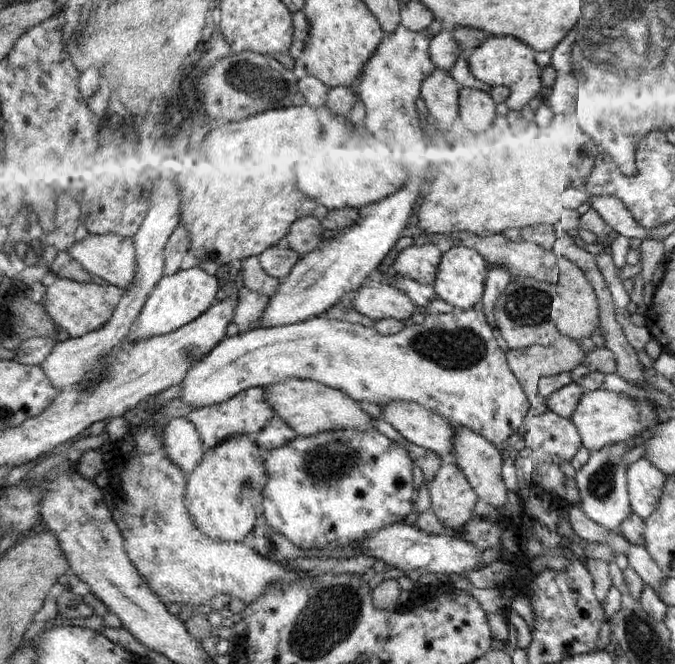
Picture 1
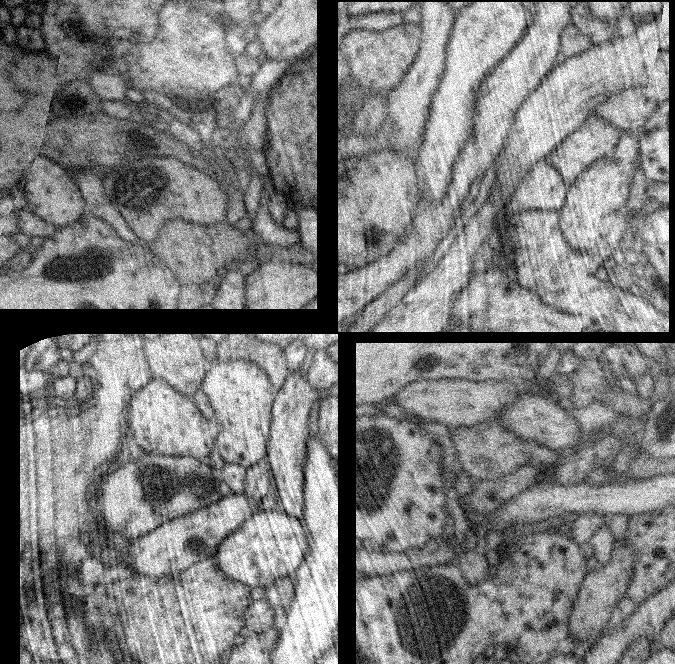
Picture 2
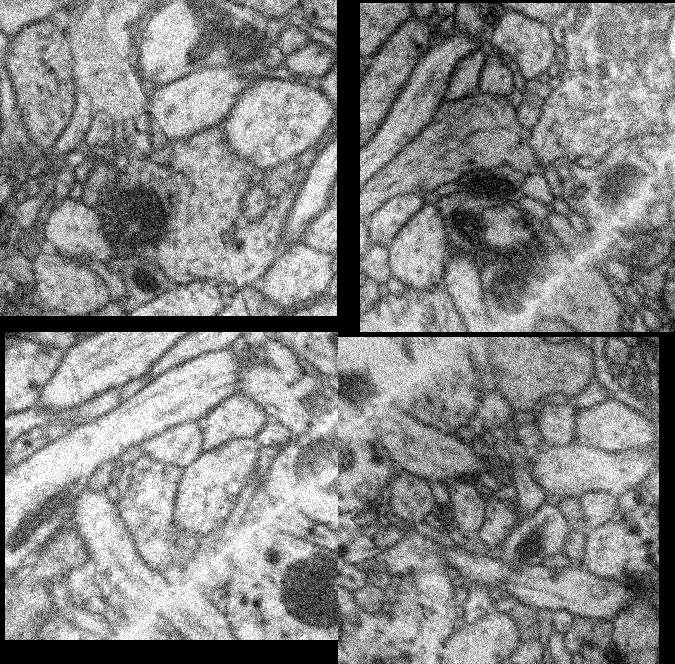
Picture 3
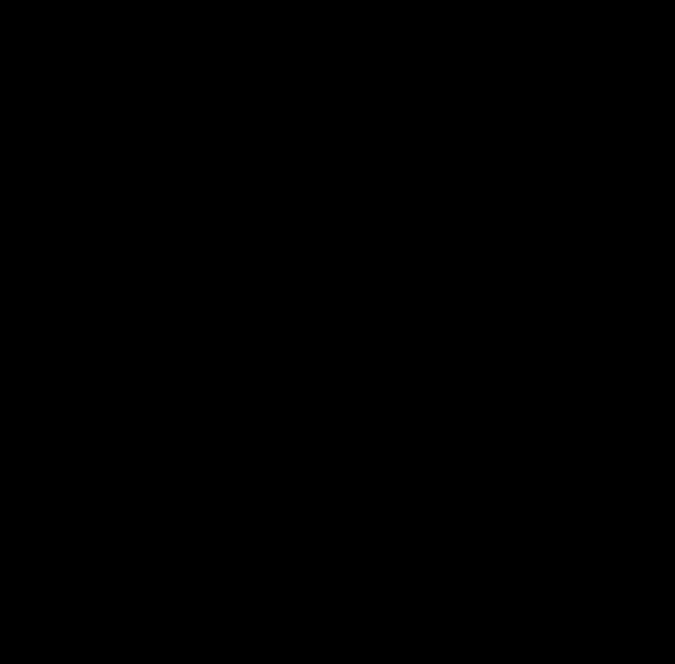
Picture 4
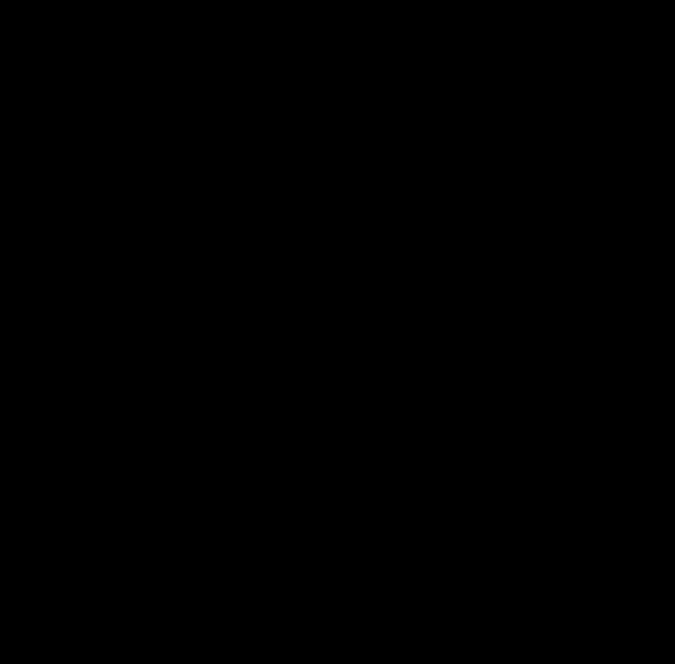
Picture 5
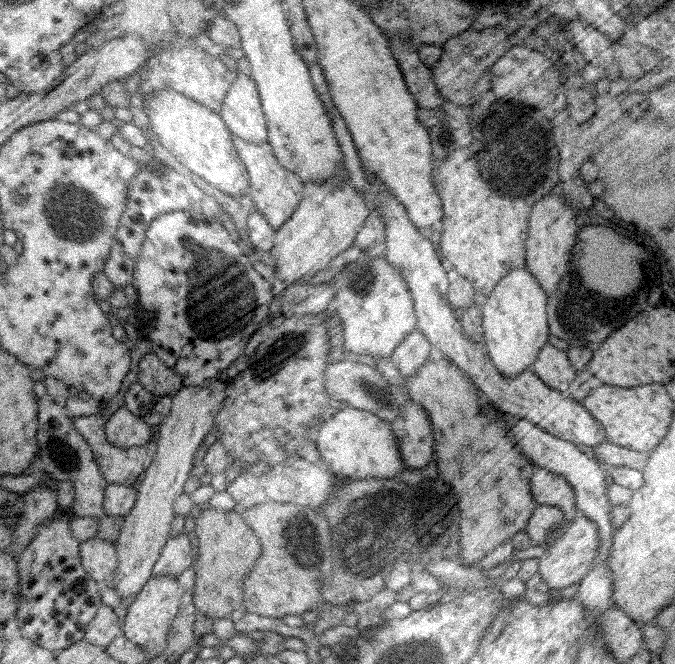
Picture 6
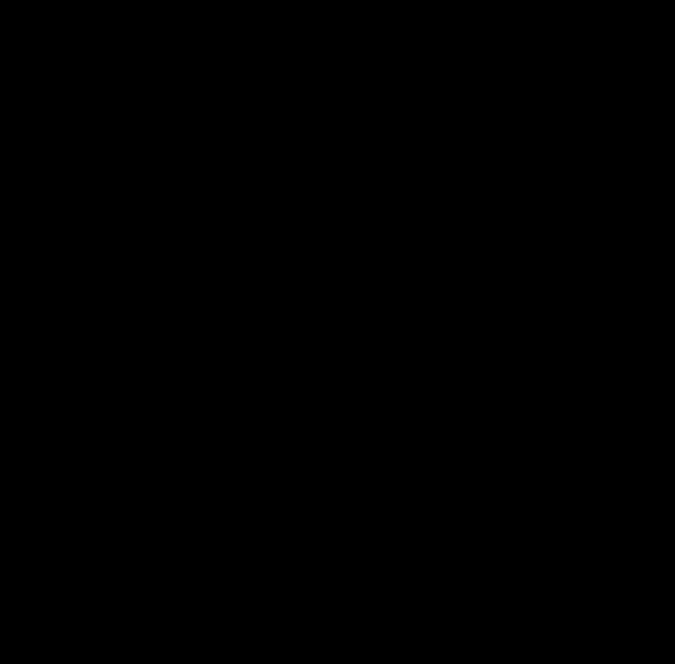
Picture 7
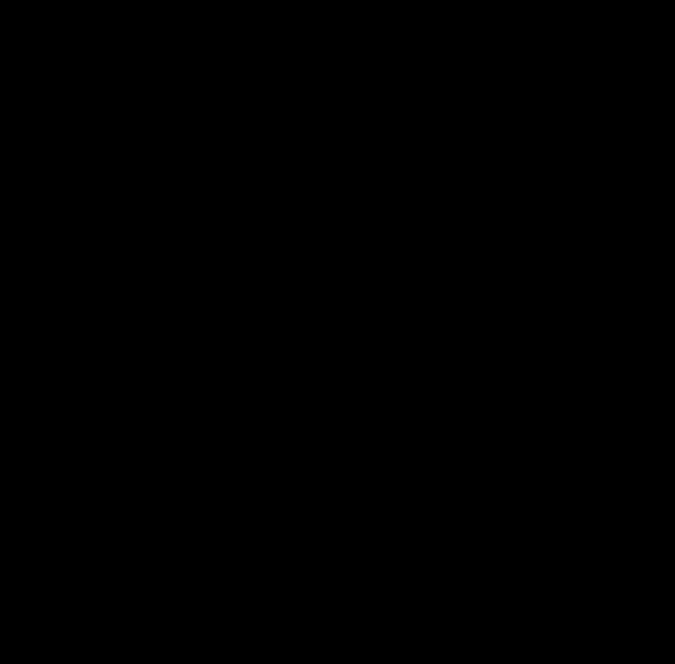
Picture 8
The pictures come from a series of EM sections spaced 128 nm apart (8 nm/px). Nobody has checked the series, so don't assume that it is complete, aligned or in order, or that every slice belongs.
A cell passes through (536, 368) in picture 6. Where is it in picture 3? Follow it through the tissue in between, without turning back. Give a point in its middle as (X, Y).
(315, 61)

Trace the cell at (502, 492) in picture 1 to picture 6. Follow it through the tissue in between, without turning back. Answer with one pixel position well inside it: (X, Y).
(125, 430)

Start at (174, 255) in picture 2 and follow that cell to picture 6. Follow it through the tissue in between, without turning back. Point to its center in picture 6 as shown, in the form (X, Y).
(225, 548)

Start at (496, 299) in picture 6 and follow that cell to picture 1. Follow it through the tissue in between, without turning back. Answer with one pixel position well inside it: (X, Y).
(348, 175)

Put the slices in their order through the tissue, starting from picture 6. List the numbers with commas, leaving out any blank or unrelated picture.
6, 3, 2, 1

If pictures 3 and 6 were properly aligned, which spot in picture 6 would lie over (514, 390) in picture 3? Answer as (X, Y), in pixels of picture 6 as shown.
(215, 517)

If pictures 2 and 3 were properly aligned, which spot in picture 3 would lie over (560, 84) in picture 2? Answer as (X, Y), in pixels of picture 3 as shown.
(240, 356)

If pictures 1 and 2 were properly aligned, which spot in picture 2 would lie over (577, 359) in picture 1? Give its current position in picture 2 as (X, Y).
(222, 248)

